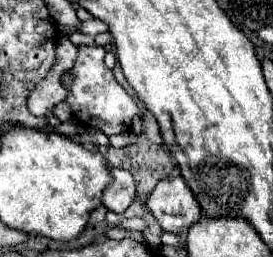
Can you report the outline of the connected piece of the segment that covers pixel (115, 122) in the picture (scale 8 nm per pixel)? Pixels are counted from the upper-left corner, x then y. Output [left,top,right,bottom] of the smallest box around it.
[65,46,139,136]

